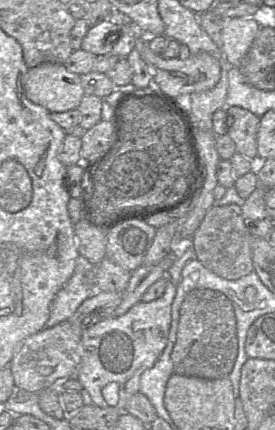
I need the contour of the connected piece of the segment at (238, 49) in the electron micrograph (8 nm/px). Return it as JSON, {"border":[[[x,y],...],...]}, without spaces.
{"border":[[[252,16],[223,18],[222,55],[227,65],[239,68],[259,28]]]}

